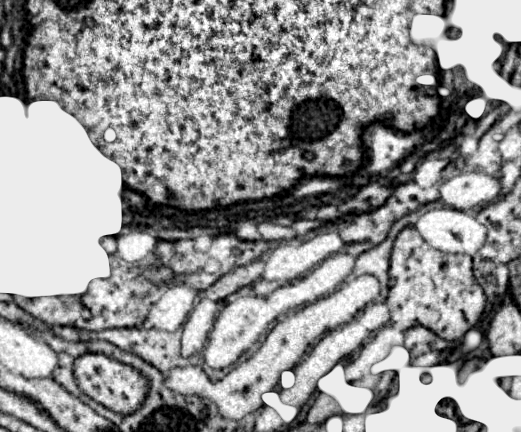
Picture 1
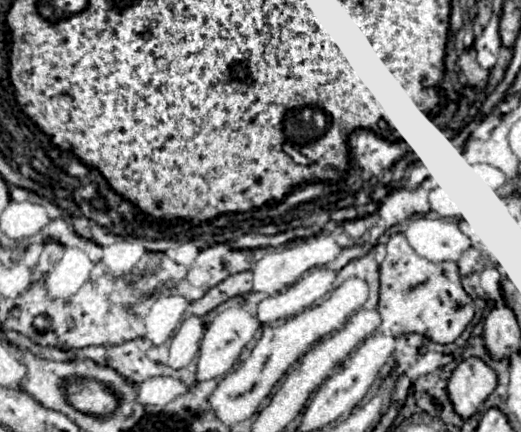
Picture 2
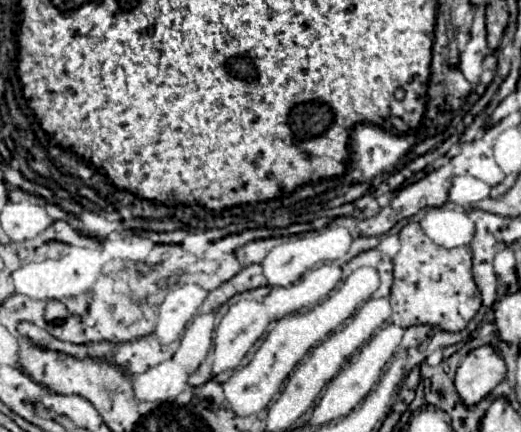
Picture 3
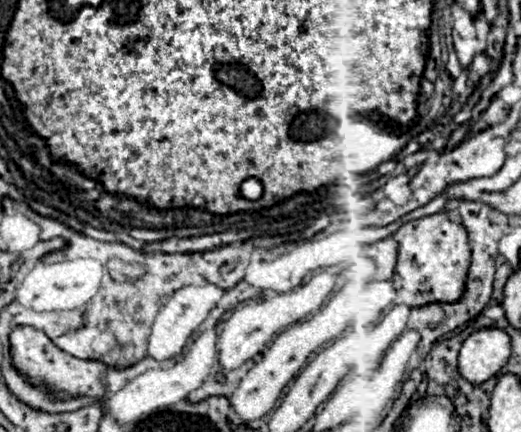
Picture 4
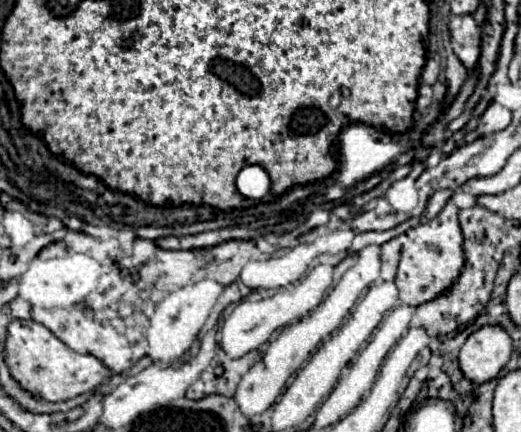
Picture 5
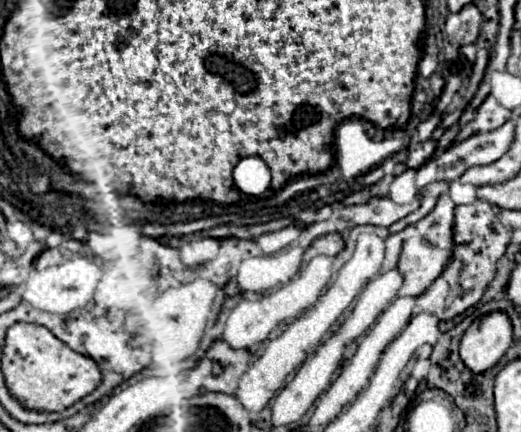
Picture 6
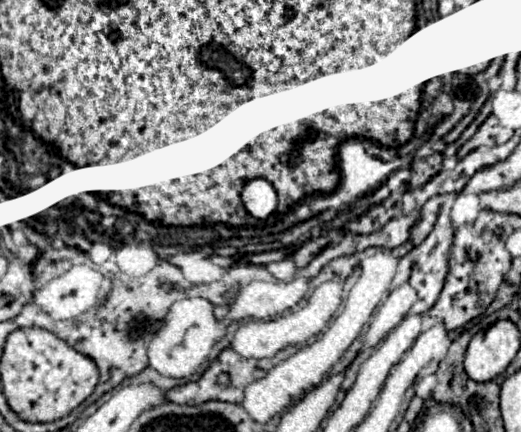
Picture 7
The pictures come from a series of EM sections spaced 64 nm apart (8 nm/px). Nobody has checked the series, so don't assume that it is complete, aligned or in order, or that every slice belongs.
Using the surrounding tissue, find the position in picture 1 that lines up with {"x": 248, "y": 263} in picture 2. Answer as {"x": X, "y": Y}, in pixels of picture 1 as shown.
{"x": 261, "y": 253}

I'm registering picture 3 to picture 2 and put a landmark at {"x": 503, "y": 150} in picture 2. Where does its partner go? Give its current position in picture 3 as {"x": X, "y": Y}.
{"x": 489, "y": 161}

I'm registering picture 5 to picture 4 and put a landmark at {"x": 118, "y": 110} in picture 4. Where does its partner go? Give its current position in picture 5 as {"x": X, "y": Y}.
{"x": 118, "y": 104}

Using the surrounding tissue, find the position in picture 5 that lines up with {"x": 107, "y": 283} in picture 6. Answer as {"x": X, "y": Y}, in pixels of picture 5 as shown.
{"x": 105, "y": 278}

